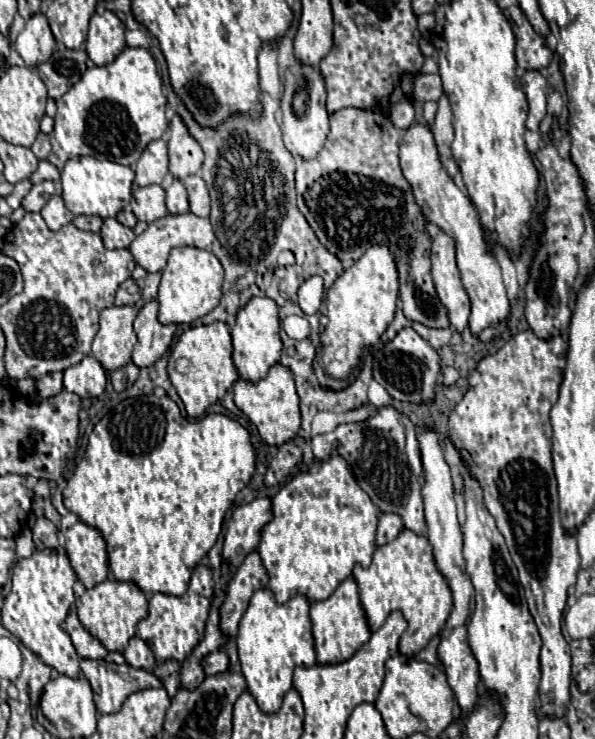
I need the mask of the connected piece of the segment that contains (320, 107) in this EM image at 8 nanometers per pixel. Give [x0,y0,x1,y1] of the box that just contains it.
[282,65,328,159]

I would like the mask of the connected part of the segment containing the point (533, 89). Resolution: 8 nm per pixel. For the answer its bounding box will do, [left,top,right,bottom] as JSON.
[520,71,548,131]

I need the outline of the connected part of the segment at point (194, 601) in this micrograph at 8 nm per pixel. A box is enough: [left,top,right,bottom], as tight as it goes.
[122,565,214,671]

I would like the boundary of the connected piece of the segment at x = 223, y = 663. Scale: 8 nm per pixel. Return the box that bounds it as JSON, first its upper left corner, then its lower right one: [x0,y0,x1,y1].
[200,651,228,675]

